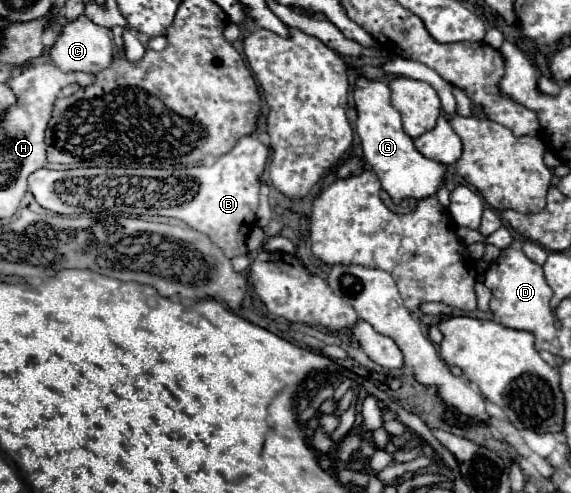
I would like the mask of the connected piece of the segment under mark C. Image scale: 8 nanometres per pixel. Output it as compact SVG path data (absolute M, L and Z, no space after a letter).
M80 16L74 22L68 22L60 34L60 38L56 40L56 44L50 50L52 62L62 70L62 72L86 72L86 74L98 74L100 70L108 68L112 64L112 52L114 52L114 44L112 44L112 34L108 28L94 24L90 18Z

